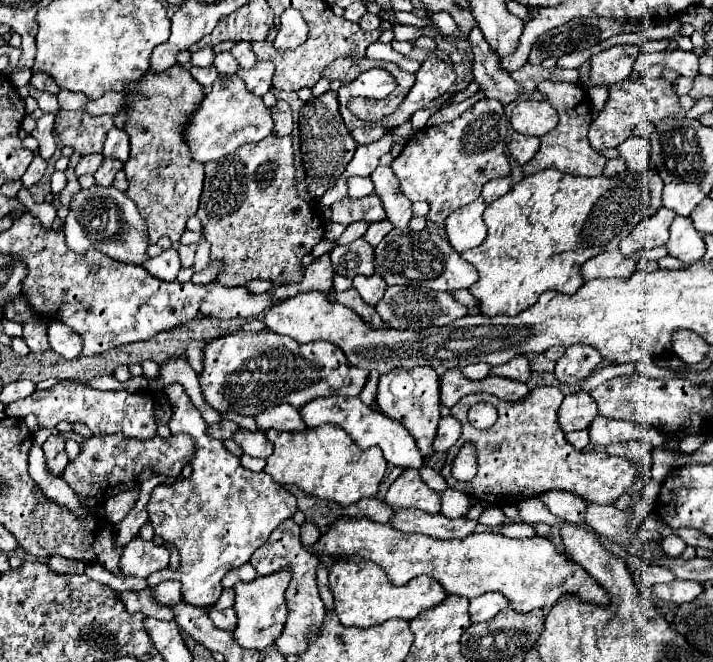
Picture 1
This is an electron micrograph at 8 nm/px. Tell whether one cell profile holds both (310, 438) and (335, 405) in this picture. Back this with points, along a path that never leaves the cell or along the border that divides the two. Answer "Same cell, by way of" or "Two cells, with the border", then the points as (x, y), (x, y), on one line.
Two cells, with the border (306, 427), (317, 428), (324, 424), (338, 425), (353, 438), (359, 449), (365, 450), (371, 447), (382, 449), (388, 464)

